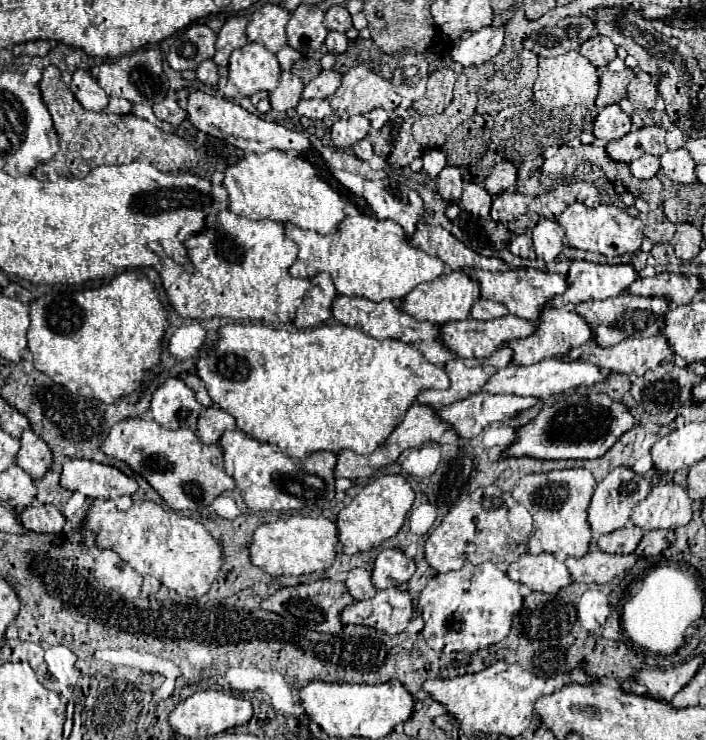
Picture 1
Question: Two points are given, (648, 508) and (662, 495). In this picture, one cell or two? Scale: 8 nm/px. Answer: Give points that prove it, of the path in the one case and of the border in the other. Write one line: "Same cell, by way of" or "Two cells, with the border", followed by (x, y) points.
Same cell, by way of (653, 501)

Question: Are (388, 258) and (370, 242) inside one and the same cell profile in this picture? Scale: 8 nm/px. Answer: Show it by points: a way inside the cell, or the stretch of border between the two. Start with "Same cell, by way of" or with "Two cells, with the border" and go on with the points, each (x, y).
Same cell, by way of (380, 246)

